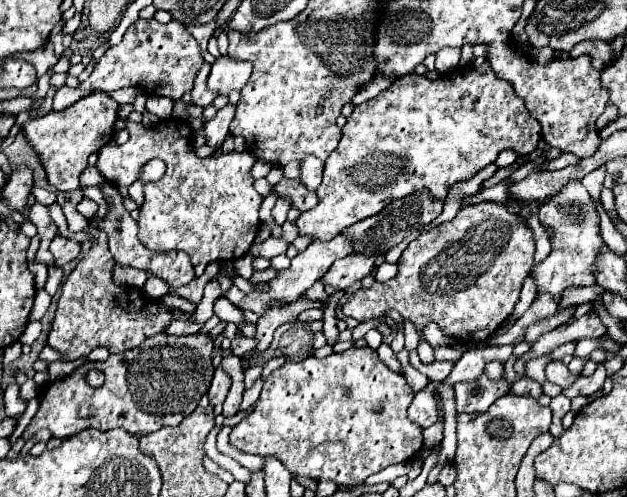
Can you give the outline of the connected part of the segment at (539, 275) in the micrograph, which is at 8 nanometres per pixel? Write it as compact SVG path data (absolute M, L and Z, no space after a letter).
M570 181L560 193L548 197L538 207L538 221L552 233L552 251L550 255L534 265L532 279L536 283L536 291L542 295L550 295L556 303L560 303L562 293L570 287L588 287L596 285L596 277L592 273L592 263L596 263L602 247L606 245L600 235L600 213L596 209L596 199L586 191L582 181Z

